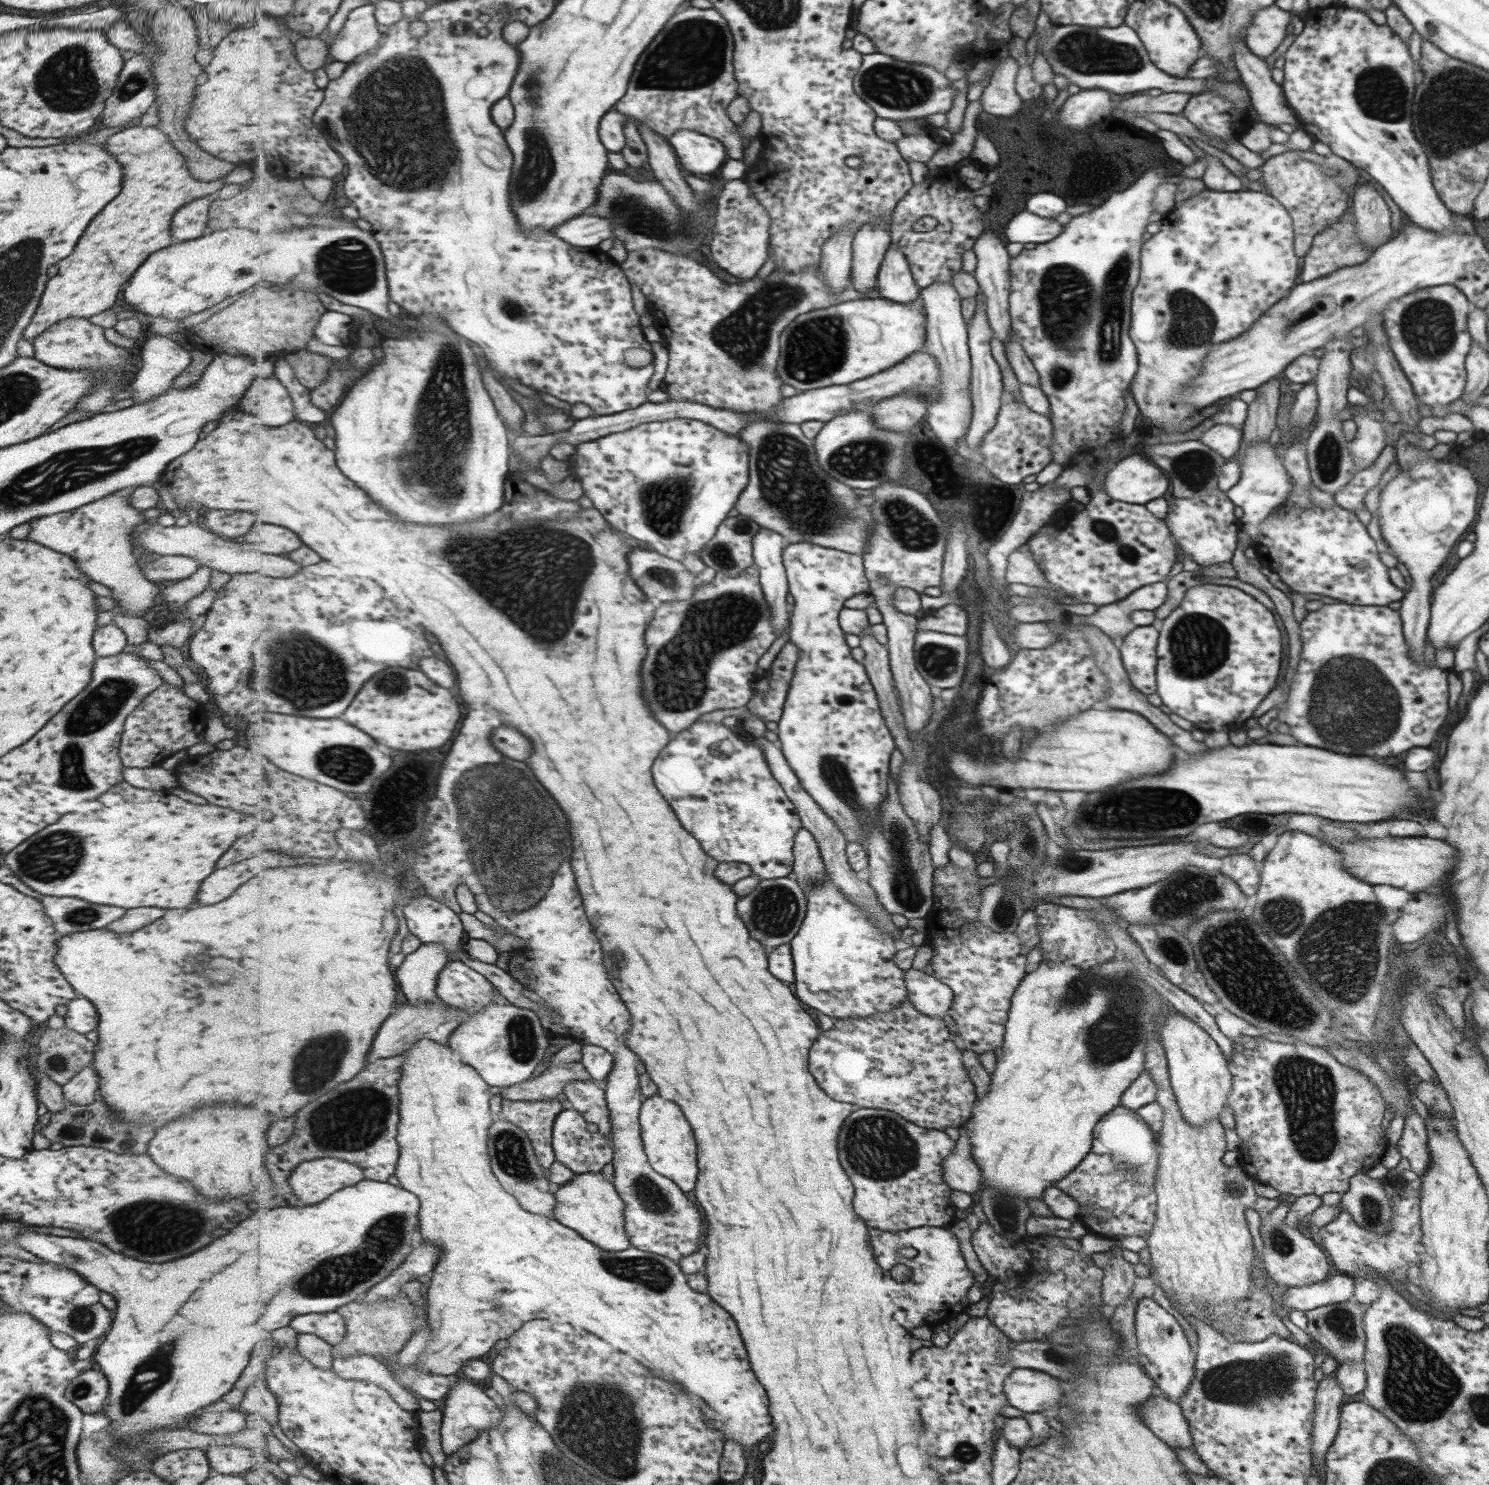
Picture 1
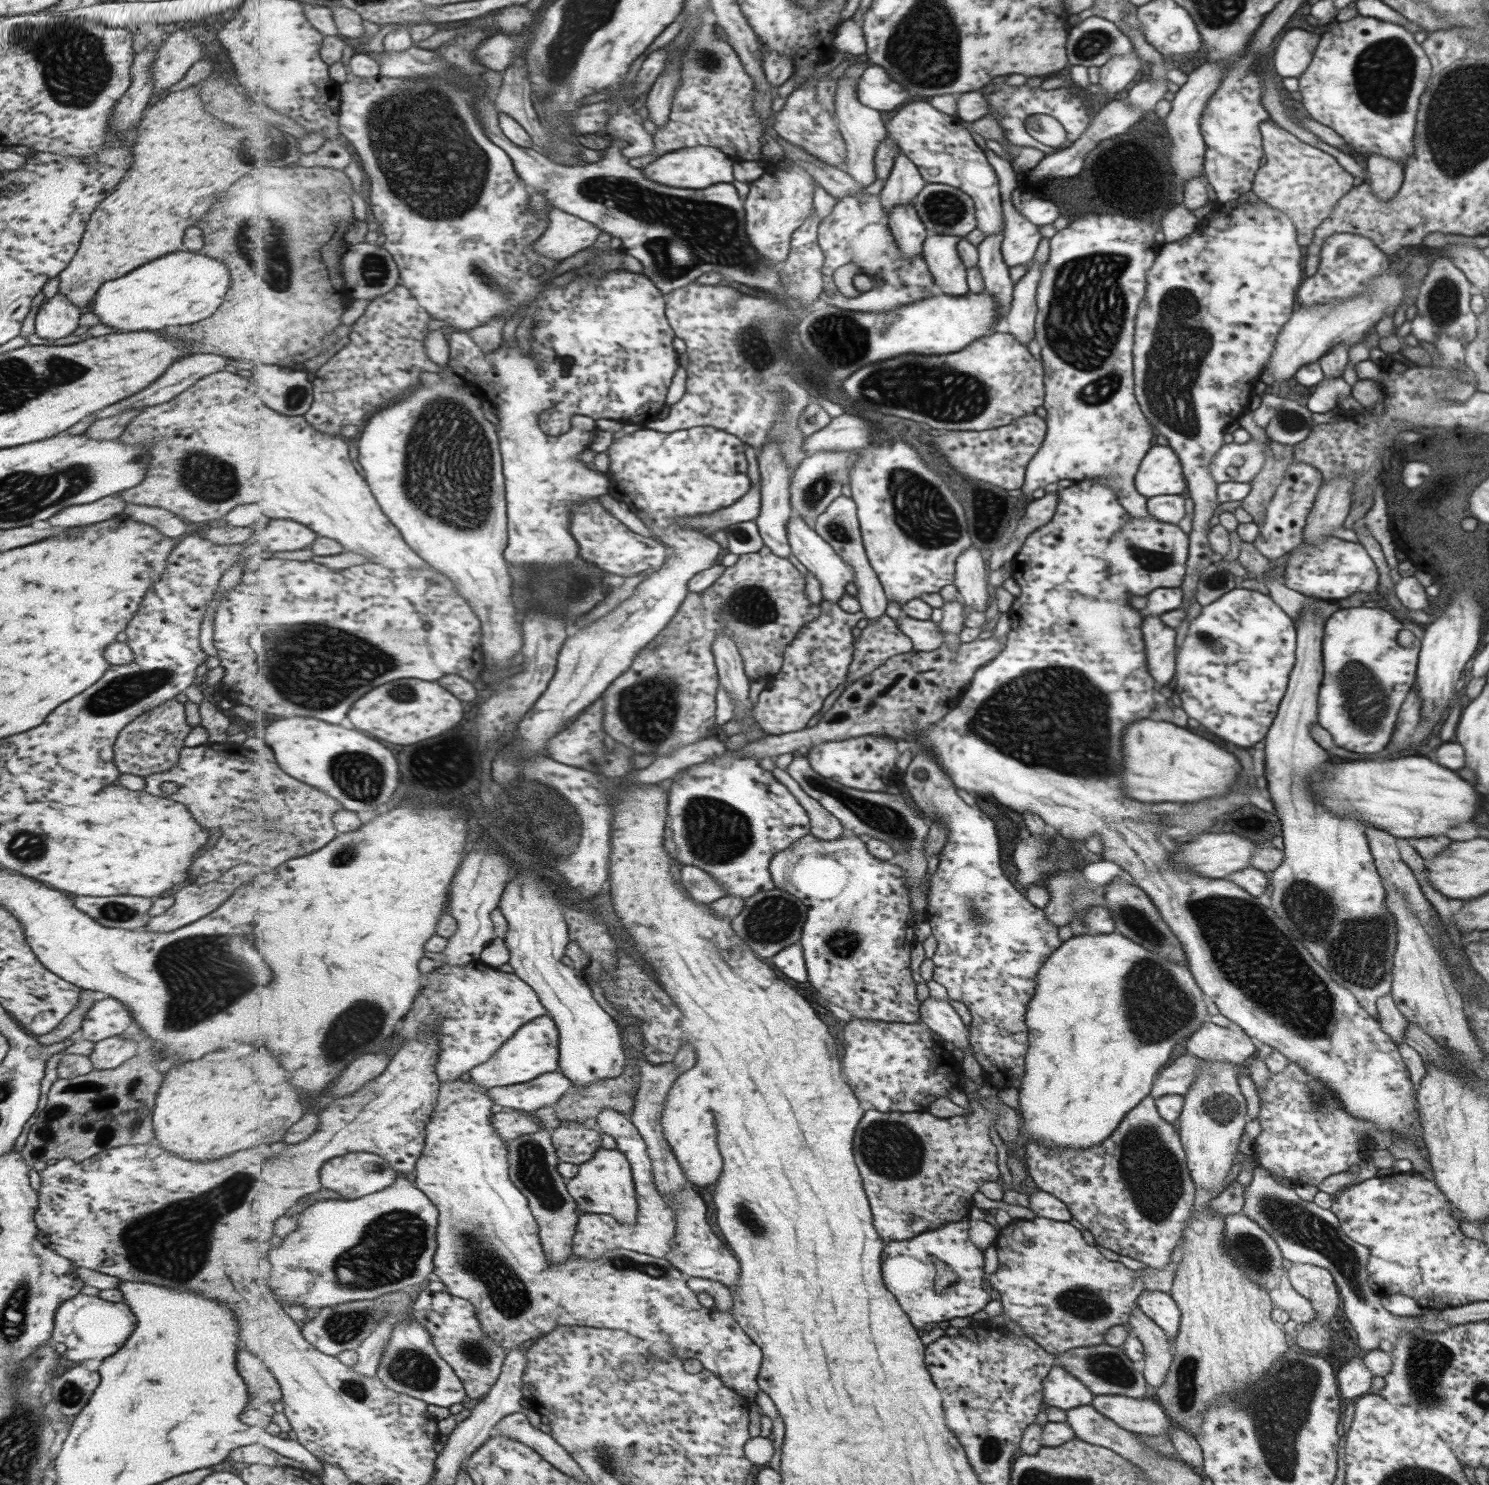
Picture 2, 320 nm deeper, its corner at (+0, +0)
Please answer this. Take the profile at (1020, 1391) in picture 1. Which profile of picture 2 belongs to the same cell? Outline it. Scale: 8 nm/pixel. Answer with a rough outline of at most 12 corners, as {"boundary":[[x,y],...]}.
{"boundary":[[1062,1366],[1043,1380],[1047,1407],[1065,1412],[1095,1395]]}

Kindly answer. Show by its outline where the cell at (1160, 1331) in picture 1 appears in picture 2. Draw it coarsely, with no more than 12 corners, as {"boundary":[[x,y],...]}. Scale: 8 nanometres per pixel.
{"boundary":[[1169,1292],[1139,1294],[1138,1306],[1173,1344],[1179,1310]]}

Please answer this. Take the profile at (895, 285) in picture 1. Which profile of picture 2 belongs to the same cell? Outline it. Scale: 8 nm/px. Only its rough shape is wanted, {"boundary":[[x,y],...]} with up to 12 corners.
{"boundary":[[914,202],[892,208],[905,256],[921,254],[927,230]]}

